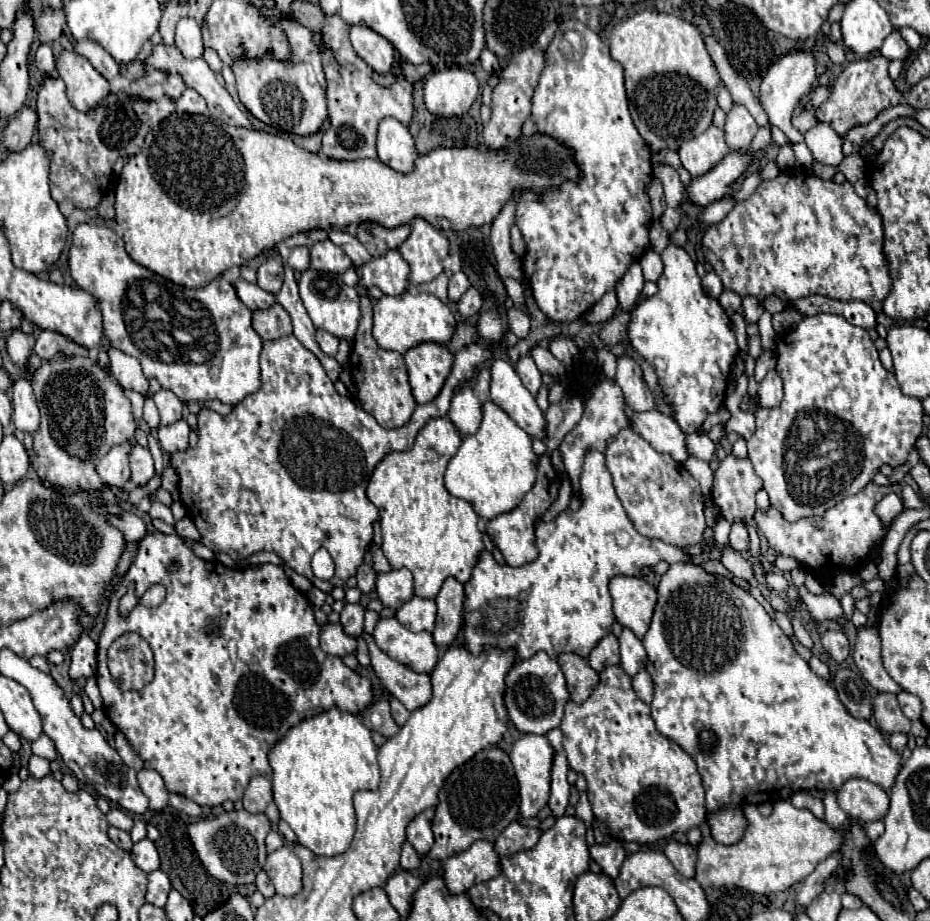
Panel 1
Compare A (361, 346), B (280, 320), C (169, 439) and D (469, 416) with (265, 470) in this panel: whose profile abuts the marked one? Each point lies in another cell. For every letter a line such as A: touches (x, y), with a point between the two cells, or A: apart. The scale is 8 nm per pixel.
A: touches (383, 426)
B: touches (276, 339)
C: touches (177, 452)
D: touches (453, 394)

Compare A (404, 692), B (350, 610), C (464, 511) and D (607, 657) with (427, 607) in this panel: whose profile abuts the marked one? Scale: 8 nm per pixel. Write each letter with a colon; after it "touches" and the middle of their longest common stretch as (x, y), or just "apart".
A: apart
B: apart
C: touches (423, 596)
D: apart

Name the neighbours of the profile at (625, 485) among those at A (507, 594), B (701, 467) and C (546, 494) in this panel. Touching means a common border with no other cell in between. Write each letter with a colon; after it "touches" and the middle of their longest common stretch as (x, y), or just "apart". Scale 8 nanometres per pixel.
A: touches (626, 512)
B: touches (693, 477)
C: apart

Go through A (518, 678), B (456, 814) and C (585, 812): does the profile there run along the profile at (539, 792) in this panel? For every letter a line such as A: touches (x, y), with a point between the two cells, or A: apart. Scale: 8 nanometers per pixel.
A: touches (534, 734)
B: touches (515, 783)
C: apart

